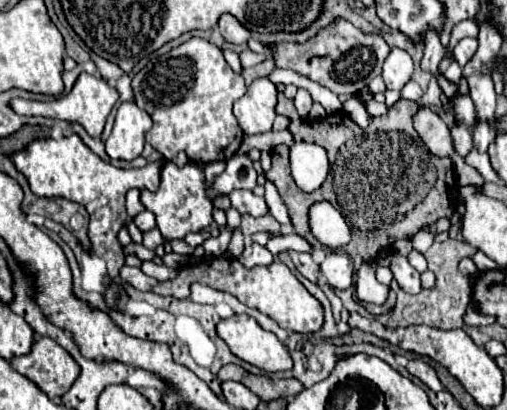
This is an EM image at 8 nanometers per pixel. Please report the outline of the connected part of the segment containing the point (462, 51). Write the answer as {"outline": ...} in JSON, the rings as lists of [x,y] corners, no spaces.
{"outline":[[[464,37],[464,39],[460,39],[460,41],[456,43],[456,47],[452,49],[452,55],[454,55],[454,59],[464,67],[466,61],[474,55],[476,49],[478,49],[478,39],[476,39],[476,37]]]}

